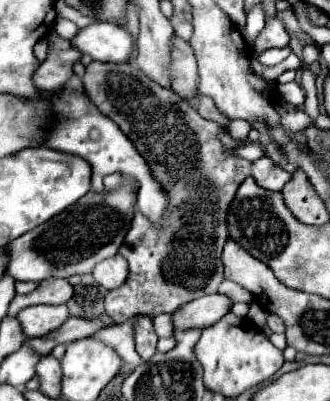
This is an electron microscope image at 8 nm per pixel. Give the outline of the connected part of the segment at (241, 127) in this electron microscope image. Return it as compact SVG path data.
M235 119L229 122L226 130L233 138L238 140L245 140L247 139L251 128L252 126L249 122L245 120Z

